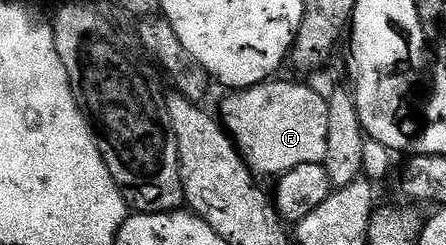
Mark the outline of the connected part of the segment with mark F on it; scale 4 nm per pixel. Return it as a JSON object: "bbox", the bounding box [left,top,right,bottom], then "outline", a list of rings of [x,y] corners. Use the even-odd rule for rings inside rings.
{"bbox":[221,79,329,179],"outline":[[[271,79],[261,81],[247,89],[231,92],[230,97],[222,101],[221,124],[238,147],[238,152],[246,161],[250,172],[255,175],[263,173],[266,177],[277,179],[283,173],[296,167],[304,167],[308,163],[323,164],[328,151],[328,107],[329,100],[323,94],[312,91],[309,84],[297,85],[294,81],[278,81]]]}

